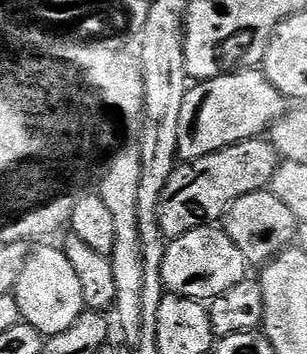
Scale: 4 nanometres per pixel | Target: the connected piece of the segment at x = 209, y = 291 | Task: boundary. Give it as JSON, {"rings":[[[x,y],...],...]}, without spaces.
{"rings":[[[206,224],[187,232],[183,236],[172,239],[166,248],[164,262],[162,264],[161,276],[164,289],[171,294],[182,294],[185,298],[198,300],[212,300],[223,296],[227,288],[235,288],[235,284],[246,281],[247,263],[243,252],[235,248],[235,240],[227,236],[227,232],[217,224]]]}

